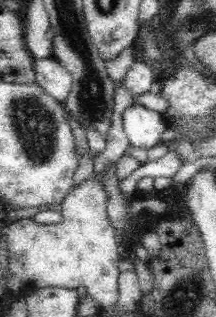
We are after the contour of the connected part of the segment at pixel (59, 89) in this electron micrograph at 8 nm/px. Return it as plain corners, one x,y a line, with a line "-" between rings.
53,58
34,60
35,80
51,98
65,102
72,90
72,75

